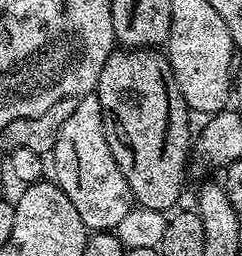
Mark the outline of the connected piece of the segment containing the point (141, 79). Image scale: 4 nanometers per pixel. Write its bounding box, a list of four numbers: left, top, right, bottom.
[94,49,194,212]

